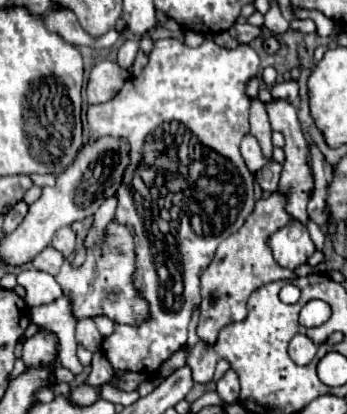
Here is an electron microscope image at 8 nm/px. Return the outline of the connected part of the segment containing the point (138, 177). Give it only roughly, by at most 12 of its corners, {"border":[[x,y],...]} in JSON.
{"border":[[154,43],[88,107],[130,143],[116,193],[150,323],[114,327],[136,391],[186,345],[200,277],[254,209],[238,143],[258,53]]}

